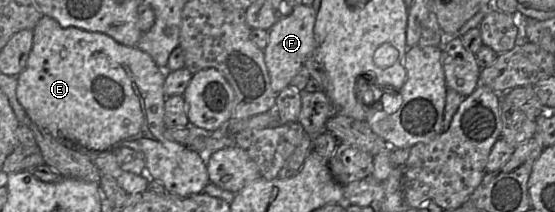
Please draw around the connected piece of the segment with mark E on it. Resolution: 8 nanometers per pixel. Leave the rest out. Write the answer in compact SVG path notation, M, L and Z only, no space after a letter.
M42 16L33 30L32 49L28 56L26 66L17 76L16 94L18 101L25 109L31 122L44 128L65 147L76 150L80 153L82 153L83 149L91 151L117 151L121 147L131 148L144 155L146 176L148 176L149 179L154 179L160 182L165 187L166 192L179 196L197 195L202 193L204 188L210 183L206 166L206 156L175 142L174 140L168 139L165 136L165 130L167 128L164 121L164 106L167 98L164 93L166 73L167 71L160 69L156 65L149 54L140 50L136 46L125 46L103 33L89 32L76 27L63 28L55 19L48 16Z

